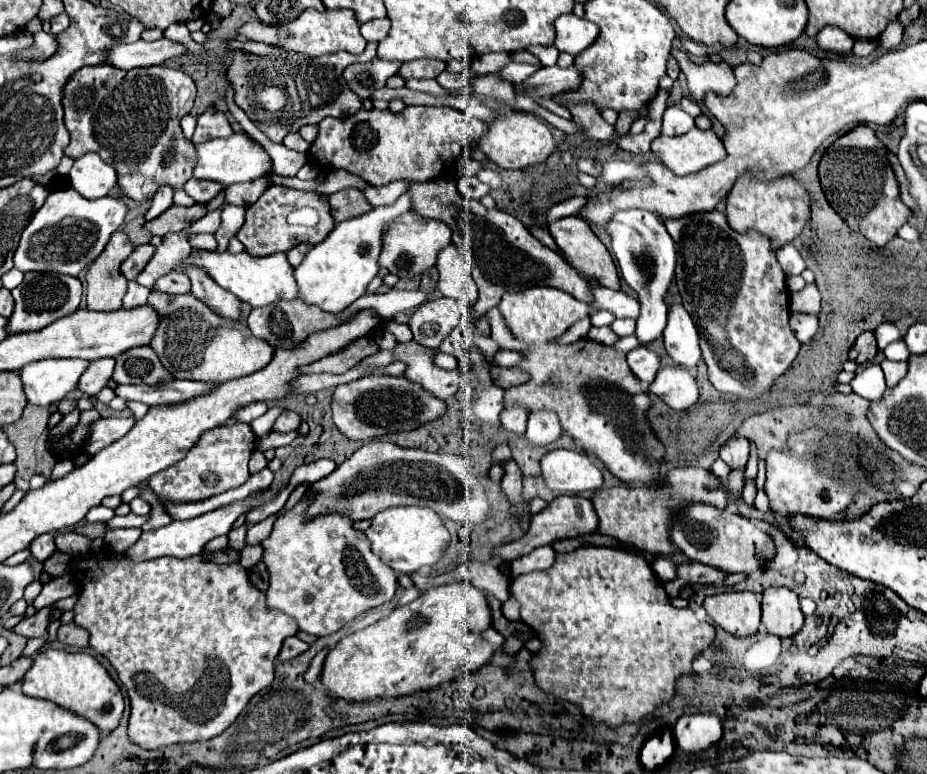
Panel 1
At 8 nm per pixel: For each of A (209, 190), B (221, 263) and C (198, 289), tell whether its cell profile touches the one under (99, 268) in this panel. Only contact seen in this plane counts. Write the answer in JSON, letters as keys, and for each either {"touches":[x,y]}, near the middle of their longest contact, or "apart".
{"A":"apart","B":"apart","C":"apart"}

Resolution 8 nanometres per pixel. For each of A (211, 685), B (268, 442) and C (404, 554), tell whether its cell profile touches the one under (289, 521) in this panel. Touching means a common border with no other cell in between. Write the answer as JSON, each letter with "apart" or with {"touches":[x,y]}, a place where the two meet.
{"A":{"touches":[281,610]},"B":"apart","C":{"touches":[376,554]}}

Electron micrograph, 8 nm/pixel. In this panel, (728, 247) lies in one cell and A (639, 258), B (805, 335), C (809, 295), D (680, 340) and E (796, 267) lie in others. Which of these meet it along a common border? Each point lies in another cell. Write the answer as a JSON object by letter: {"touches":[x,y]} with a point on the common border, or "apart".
{"A":{"touches":[673,244]},"B":{"touches":[792,330]},"C":{"touches":[789,303]},"D":{"touches":[695,328]},"E":{"touches":[779,263]}}

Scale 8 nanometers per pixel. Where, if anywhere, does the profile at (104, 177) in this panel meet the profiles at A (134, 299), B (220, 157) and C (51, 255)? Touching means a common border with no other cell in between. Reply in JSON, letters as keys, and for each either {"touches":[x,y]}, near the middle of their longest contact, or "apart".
{"A":"apart","B":"apart","C":{"touches":[86,196]}}

